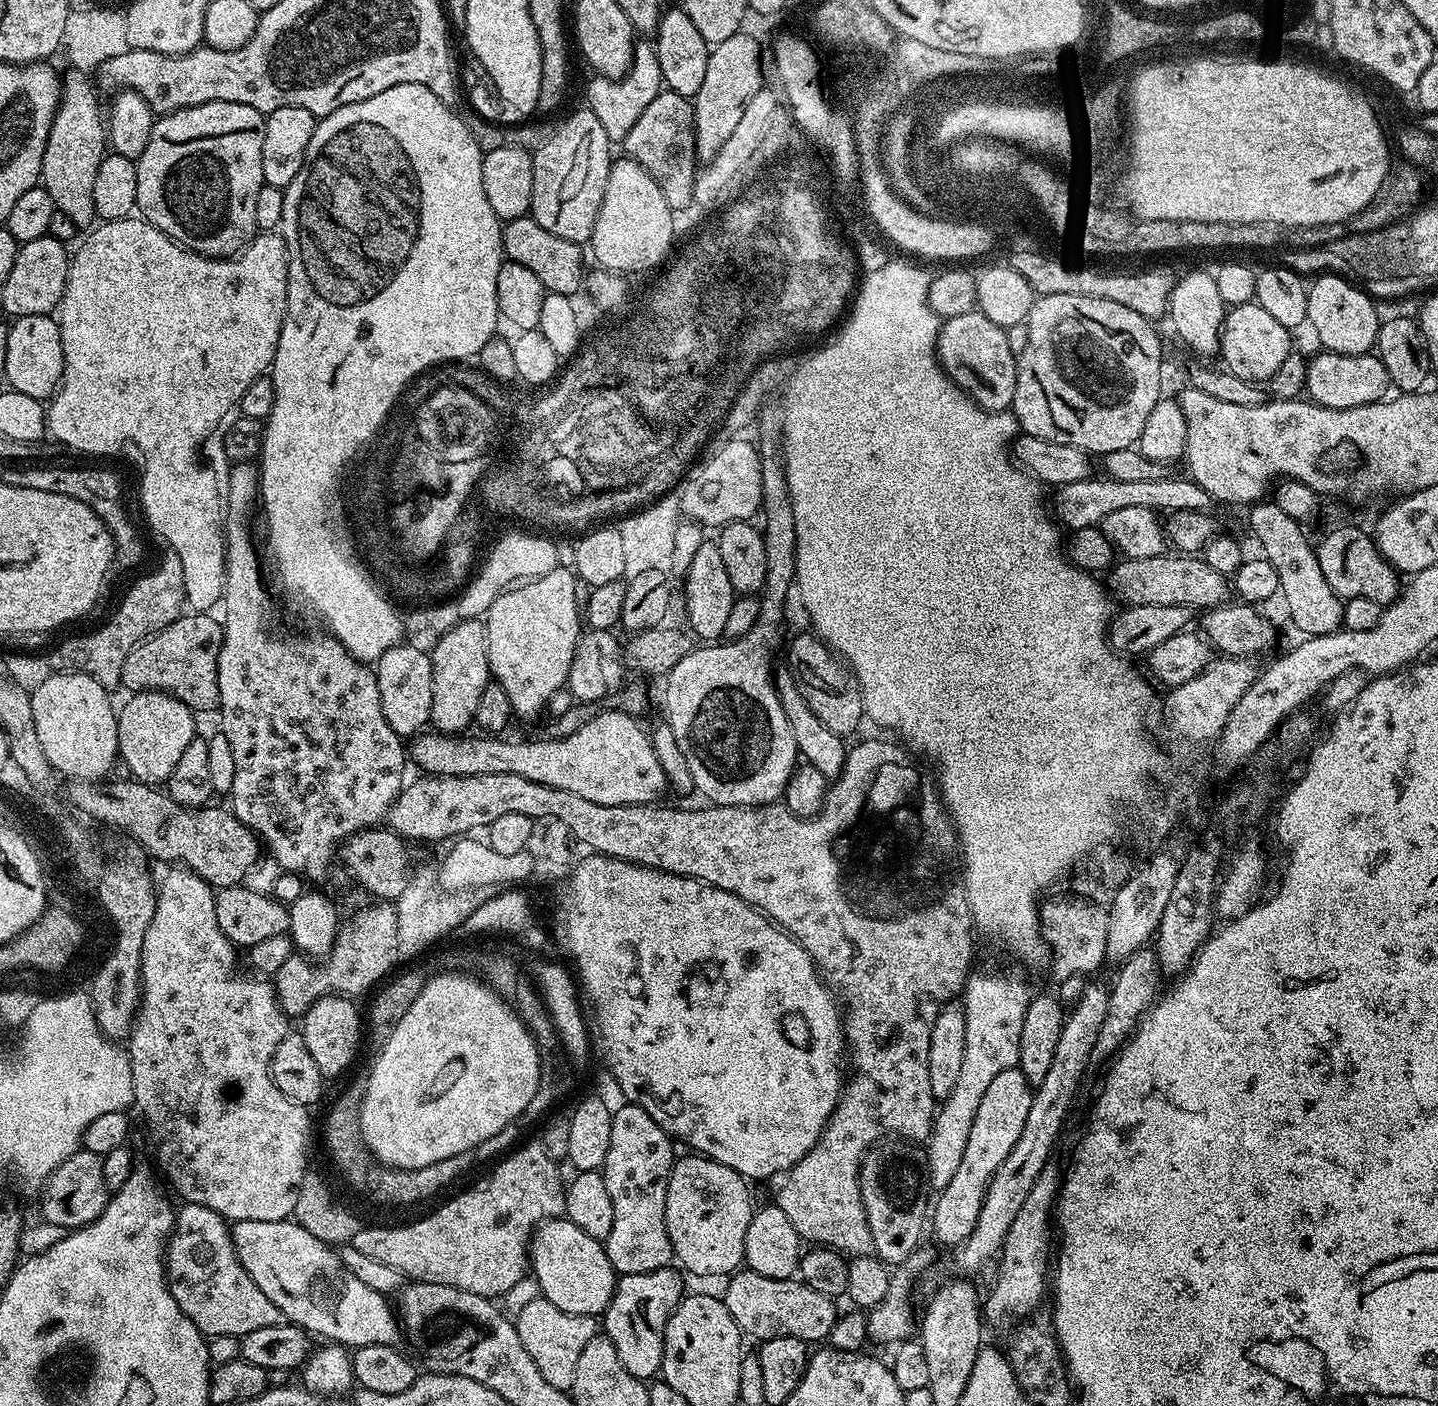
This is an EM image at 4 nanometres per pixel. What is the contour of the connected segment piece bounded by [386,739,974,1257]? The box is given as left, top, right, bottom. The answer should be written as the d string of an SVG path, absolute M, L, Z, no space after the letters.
M895 739L892 740L864 740L861 744L851 745L848 748L848 757L844 763L844 770L839 776L835 777L831 781L828 789L828 794L824 798L824 806L814 816L796 816L788 808L785 808L783 803L777 802L774 804L763 804L762 806L754 806L753 808L735 808L734 806L704 806L708 808L700 808L697 812L691 812L688 808L663 808L663 803L653 802L650 804L627 804L626 806L602 806L598 802L589 802L586 798L578 798L578 794L570 794L566 790L558 790L557 788L551 788L545 784L539 784L538 782L530 782L530 778L522 778L518 774L482 774L481 776L429 776L427 774L421 775L421 780L405 783L404 787L400 789L400 793L396 795L396 801L388 807L388 814L386 817L387 827L391 828L393 832L398 833L400 836L407 838L409 841L412 840L444 840L447 836L451 838L460 838L468 832L471 828L483 829L490 822L494 822L494 818L499 818L501 814L526 814L534 822L540 822L543 816L546 816L549 821L556 821L558 823L564 823L569 833L578 841L588 847L593 853L602 856L614 856L619 860L629 860L631 864L642 864L645 868L658 868L661 872L672 872L676 876L689 876L695 880L702 880L706 884L712 884L716 888L721 888L727 892L734 893L738 898L742 898L752 907L760 909L773 924L777 924L780 928L784 929L793 940L796 940L803 946L805 950L810 954L810 958L815 962L816 967L827 987L835 990L838 993L839 999L842 1001L848 1009L843 1009L842 1012L842 1023L844 1026L844 1039L846 1041L847 1051L850 1053L850 1060L852 1056L852 1077L847 1077L846 1083L843 1085L840 1093L840 1099L836 1102L836 1108L832 1111L832 1116L824 1126L823 1132L820 1134L820 1140L815 1144L811 1150L801 1158L793 1168L788 1169L786 1175L779 1181L780 1189L777 1190L776 1196L774 1196L774 1203L779 1206L782 1210L782 1214L786 1214L786 1218L790 1218L790 1223L794 1225L794 1230L798 1230L801 1241L807 1242L812 1246L823 1246L825 1248L831 1248L841 1254L847 1254L849 1257L854 1256L871 1256L876 1251L874 1246L874 1238L870 1234L870 1222L866 1218L866 1210L862 1206L862 1194L860 1193L860 1170L862 1167L862 1161L860 1161L860 1155L875 1142L879 1136L896 1136L892 1138L899 1138L904 1142L924 1142L929 1139L932 1132L933 1119L938 1111L938 1101L934 1094L931 1092L930 1086L930 1040L931 1031L934 1030L935 1020L939 1016L940 1009L949 1002L955 1001L957 997L963 993L964 984L968 980L970 969L973 967L972 964L972 936L974 937L974 925L972 923L972 915L970 914L970 906L968 905L968 895L964 892L964 886L961 877L958 875L958 837L956 835L956 829L947 813L945 811L944 802L940 798L937 785L934 783L931 775L923 776L920 773L920 768L916 765L917 757L913 755L911 751L903 743L897 742Z

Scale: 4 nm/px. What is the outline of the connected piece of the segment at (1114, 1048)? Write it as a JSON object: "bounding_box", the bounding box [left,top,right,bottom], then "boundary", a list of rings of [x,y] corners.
{"bounding_box":[1091,946,1162,1065],"boundary":[[[1148,946],[1138,949],[1136,953],[1132,953],[1126,962],[1121,963],[1115,970],[1117,970],[1116,981],[1110,984],[1106,1018],[1102,1022],[1102,1030],[1098,1030],[1098,1038],[1094,1042],[1094,1050],[1092,1051],[1091,1058],[1091,1063],[1093,1065],[1107,1065],[1109,1061],[1119,1053],[1120,1049],[1128,1043],[1132,1033],[1136,1031],[1142,1017],[1151,1009],[1154,1001],[1157,999],[1158,991],[1156,992],[1156,987],[1159,986],[1160,980],[1162,980],[1162,973],[1156,958],[1156,953]]]}

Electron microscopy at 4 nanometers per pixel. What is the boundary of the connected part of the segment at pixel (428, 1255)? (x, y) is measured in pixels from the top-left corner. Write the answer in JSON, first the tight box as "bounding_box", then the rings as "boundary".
{"bounding_box":[351,1142,566,1298],"boundary":[[[539,1142],[520,1146],[509,1151],[485,1180],[458,1193],[437,1212],[397,1228],[364,1226],[351,1244],[362,1254],[394,1266],[401,1277],[442,1282],[458,1286],[458,1290],[470,1290],[470,1294],[503,1298],[510,1286],[529,1271],[530,1245],[536,1229],[545,1220],[564,1216],[566,1180],[556,1169],[557,1161],[542,1150]]]}

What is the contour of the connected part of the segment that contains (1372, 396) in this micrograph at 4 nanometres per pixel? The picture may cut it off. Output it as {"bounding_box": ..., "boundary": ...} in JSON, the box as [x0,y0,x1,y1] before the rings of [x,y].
{"bounding_box":[1306,350,1390,408],"boundary":[[[1320,350],[1317,353],[1316,357],[1308,360],[1306,374],[1306,396],[1312,403],[1327,408],[1357,408],[1376,404],[1389,395],[1390,385],[1386,366],[1382,366],[1379,356],[1375,354],[1355,356],[1327,350]]]}

